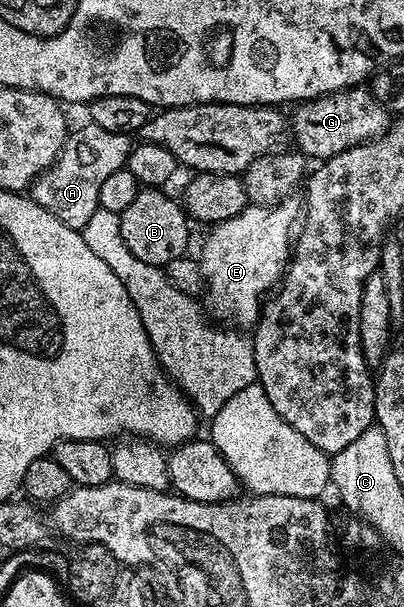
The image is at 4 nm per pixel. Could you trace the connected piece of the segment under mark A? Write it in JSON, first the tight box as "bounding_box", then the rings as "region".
{"bounding_box":[30,122,134,230],"region":[[[91,122],[85,128],[69,131],[68,141],[49,168],[33,182],[30,195],[42,210],[50,210],[58,222],[81,230],[86,226],[94,212],[100,209],[98,193],[102,191],[105,179],[114,170],[125,167],[128,155],[132,153],[134,140],[129,133],[102,130],[102,126]]]}

